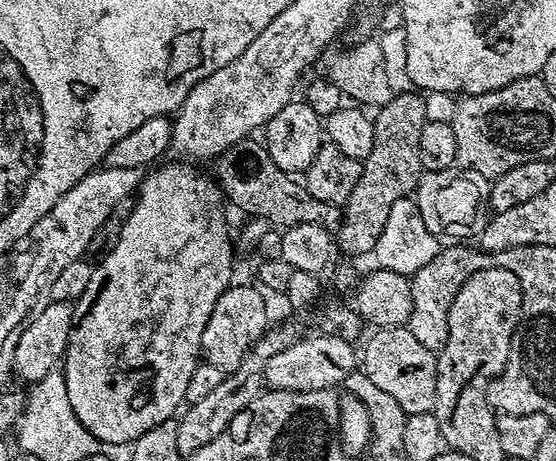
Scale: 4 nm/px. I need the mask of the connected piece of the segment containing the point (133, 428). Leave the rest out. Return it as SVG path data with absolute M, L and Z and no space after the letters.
M91 374L91 382L65 382L65 388L69 392L69 404L73 406L73 412L77 412L77 420L85 424L85 428L95 438L96 443L103 444L106 438L126 438L131 444L134 443L131 434L139 438L149 428L176 417L177 411L184 405L185 388L189 388L190 375Z

